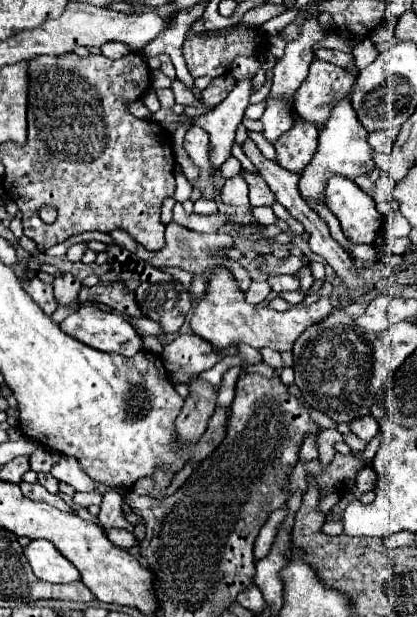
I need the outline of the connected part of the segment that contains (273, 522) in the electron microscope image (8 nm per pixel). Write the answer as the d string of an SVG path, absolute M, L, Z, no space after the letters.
M287 507L277 509L275 513L271 513L271 517L267 519L267 523L263 525L263 529L259 531L259 535L257 535L257 539L255 539L255 547L253 547L255 559L267 557L267 553L269 553L269 549L271 549L271 545L273 545L273 539L275 539L275 535L277 535L277 529L279 529L279 525L283 523L285 515L287 515Z

